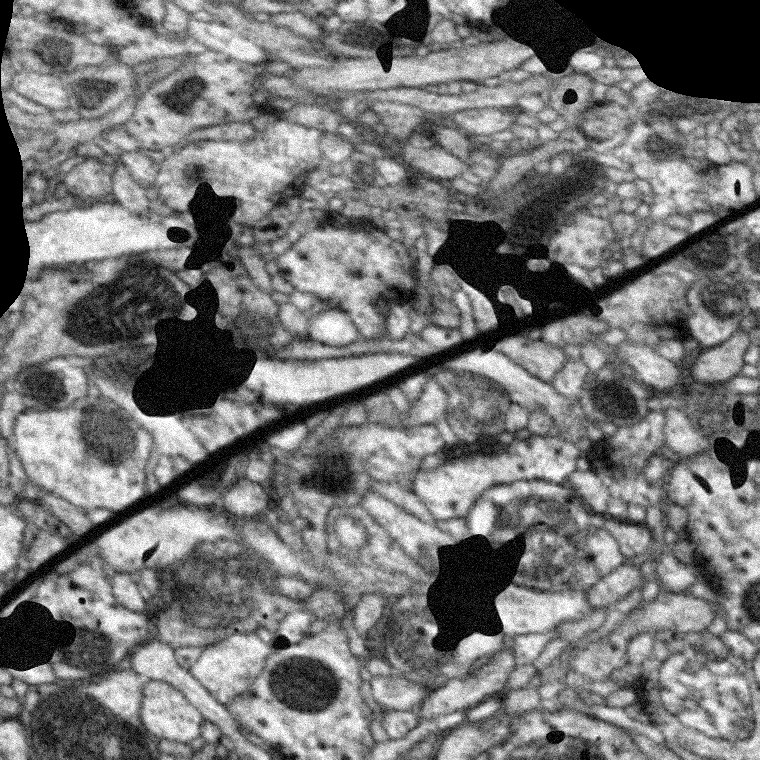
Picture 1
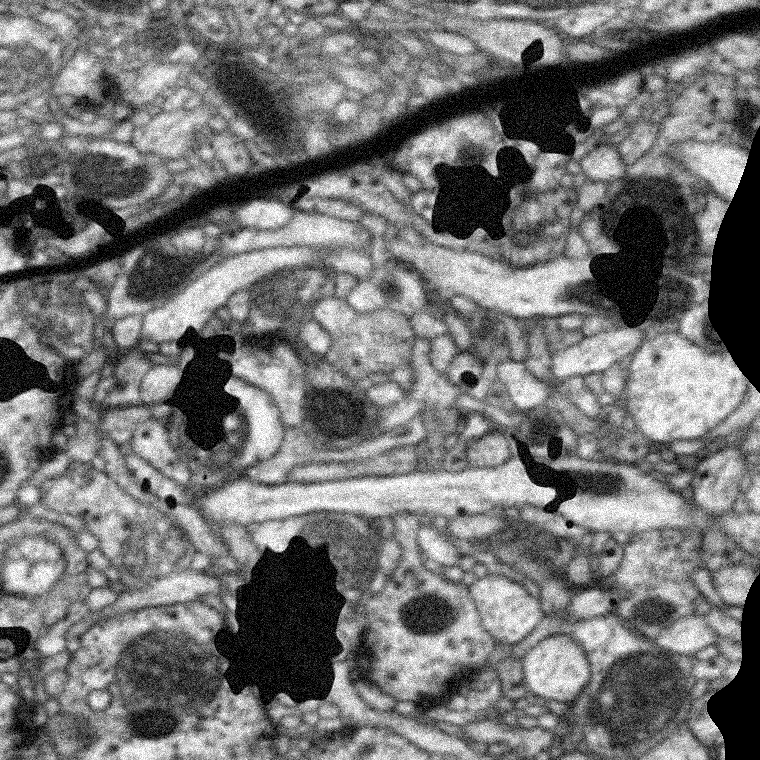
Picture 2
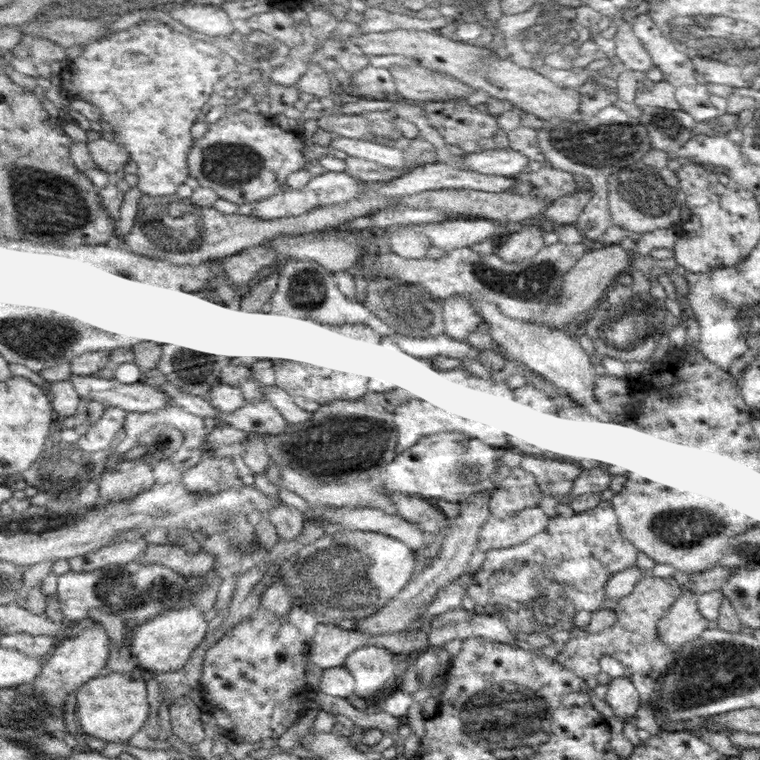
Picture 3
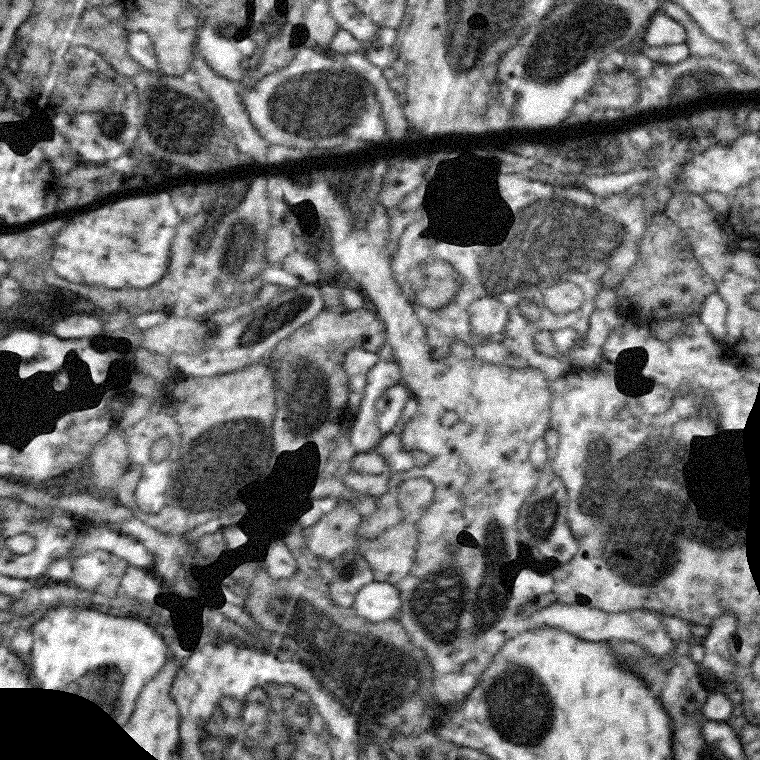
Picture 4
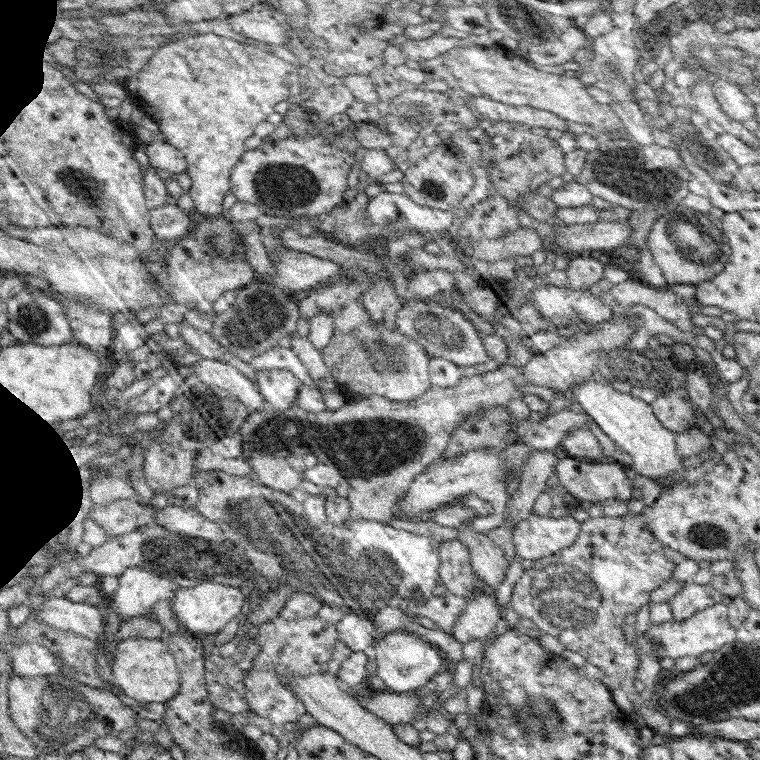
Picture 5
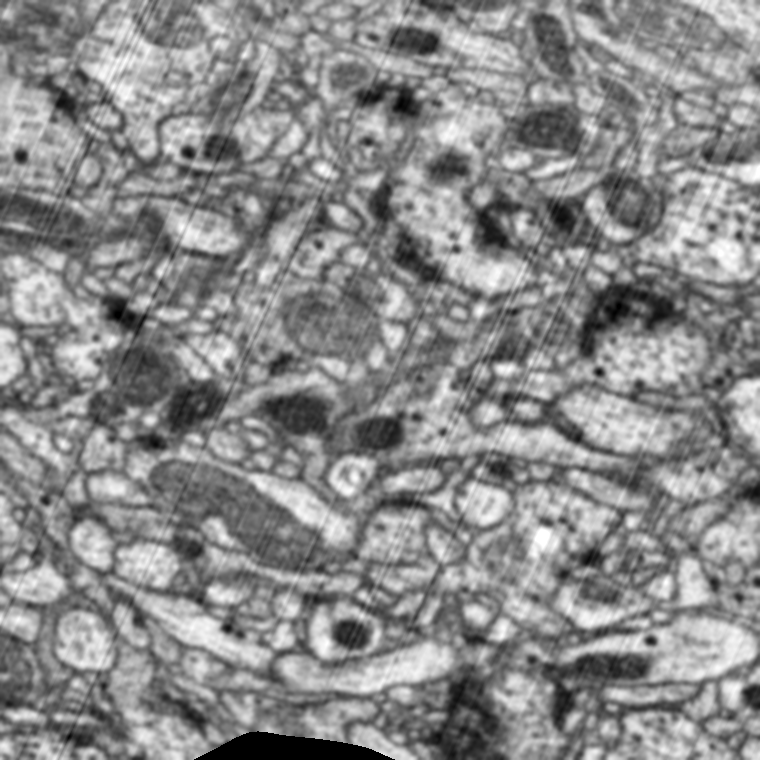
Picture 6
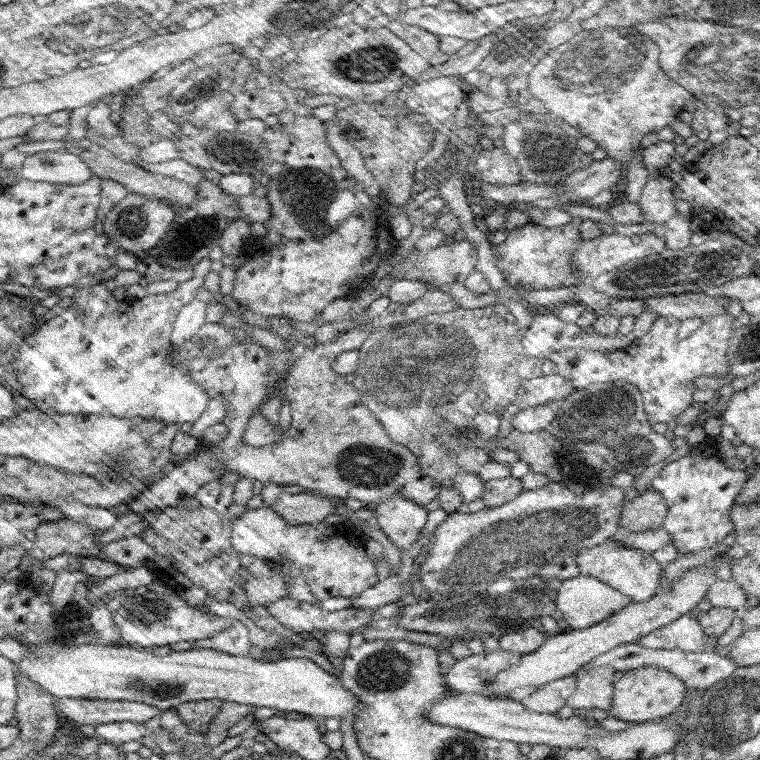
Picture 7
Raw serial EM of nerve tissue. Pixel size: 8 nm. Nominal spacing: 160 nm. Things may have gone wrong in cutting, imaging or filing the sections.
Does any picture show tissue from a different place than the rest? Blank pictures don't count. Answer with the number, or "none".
4

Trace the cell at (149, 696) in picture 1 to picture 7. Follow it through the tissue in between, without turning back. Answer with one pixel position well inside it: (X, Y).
(645, 694)

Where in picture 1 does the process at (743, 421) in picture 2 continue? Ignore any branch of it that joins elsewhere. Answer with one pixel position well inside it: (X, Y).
(72, 516)

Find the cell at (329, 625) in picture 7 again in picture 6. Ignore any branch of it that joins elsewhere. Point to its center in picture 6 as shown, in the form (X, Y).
(555, 529)

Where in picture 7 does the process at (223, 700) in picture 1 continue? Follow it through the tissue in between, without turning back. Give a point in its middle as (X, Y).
(584, 602)

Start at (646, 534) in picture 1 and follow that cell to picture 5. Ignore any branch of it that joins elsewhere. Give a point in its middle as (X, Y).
(595, 482)

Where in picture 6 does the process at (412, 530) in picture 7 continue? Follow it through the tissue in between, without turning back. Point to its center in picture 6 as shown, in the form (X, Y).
(351, 475)

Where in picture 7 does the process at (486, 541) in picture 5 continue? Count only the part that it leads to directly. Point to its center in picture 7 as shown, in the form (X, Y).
(266, 591)

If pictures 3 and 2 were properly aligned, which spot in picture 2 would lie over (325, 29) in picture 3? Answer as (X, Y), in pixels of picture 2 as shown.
(401, 72)

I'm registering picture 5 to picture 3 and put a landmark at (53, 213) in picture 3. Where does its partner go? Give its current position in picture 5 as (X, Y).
(106, 220)

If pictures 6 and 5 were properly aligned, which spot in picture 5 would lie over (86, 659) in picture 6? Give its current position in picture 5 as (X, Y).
(144, 693)

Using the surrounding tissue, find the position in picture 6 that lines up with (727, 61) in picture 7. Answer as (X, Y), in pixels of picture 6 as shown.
(41, 9)

